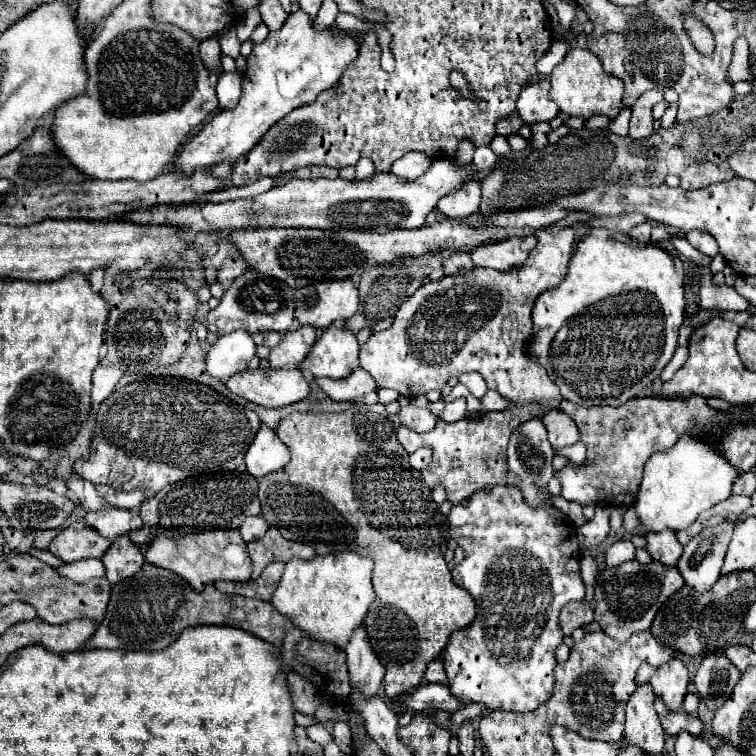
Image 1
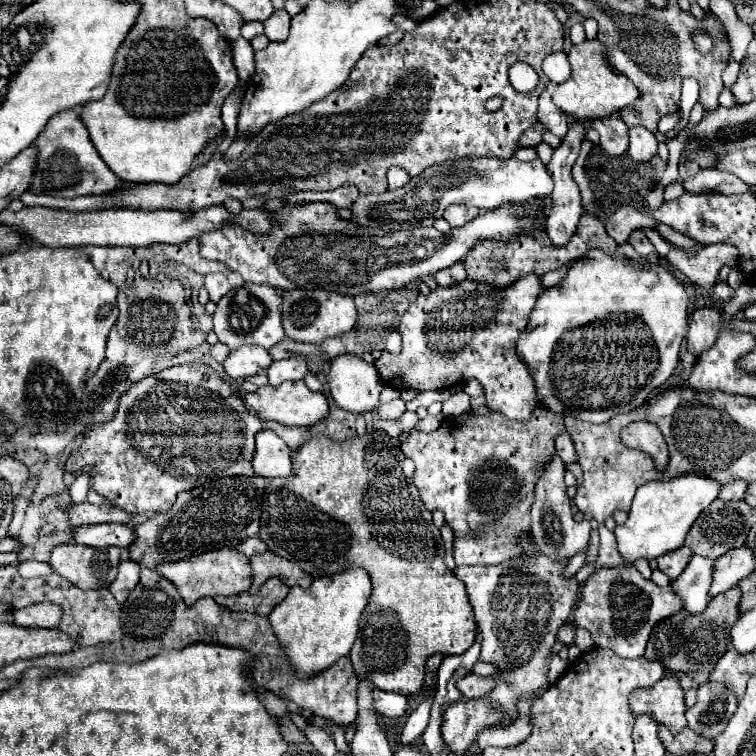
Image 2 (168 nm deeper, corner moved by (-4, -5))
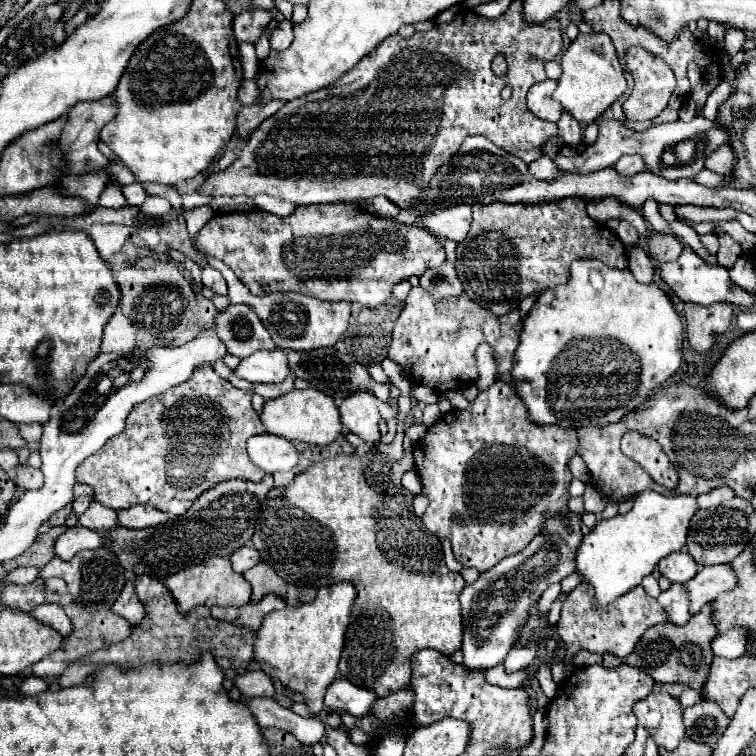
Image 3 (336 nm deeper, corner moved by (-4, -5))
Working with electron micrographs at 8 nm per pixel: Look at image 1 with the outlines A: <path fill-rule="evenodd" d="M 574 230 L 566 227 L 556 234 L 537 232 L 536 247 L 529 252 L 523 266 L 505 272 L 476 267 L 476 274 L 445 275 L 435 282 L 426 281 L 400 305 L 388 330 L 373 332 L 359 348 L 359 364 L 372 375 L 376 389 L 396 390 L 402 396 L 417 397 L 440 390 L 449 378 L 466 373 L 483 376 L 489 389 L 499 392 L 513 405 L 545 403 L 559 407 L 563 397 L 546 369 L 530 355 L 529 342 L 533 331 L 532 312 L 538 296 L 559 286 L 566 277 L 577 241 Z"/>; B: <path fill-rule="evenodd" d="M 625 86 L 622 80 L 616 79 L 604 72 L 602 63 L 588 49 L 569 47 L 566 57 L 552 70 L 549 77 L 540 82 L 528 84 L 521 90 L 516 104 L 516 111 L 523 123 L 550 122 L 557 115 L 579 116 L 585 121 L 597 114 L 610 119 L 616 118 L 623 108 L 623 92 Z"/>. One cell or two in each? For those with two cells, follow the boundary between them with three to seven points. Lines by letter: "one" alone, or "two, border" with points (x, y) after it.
A: one
B: two, border (549, 77), (550, 87), (548, 95), (560, 113)

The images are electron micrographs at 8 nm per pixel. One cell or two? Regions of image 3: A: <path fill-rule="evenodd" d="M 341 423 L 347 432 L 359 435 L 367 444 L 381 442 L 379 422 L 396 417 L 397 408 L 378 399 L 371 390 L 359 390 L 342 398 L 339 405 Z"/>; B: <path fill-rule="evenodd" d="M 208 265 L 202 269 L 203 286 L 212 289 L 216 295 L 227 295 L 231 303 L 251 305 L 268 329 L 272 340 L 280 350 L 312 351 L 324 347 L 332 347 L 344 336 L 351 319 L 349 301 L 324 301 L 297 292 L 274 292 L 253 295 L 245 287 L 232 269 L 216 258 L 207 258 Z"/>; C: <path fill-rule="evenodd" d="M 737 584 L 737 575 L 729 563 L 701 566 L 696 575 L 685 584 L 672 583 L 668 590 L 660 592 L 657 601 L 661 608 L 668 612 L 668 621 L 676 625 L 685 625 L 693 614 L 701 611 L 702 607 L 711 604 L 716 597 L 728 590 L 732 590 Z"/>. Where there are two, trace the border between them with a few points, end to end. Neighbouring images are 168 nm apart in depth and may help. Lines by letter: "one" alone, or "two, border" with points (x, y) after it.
A: one
B: two, border (208, 264), (222, 275), (227, 285), (227, 294)
C: two, border (685, 584), (684, 587), (687, 590), (690, 610), (693, 613)

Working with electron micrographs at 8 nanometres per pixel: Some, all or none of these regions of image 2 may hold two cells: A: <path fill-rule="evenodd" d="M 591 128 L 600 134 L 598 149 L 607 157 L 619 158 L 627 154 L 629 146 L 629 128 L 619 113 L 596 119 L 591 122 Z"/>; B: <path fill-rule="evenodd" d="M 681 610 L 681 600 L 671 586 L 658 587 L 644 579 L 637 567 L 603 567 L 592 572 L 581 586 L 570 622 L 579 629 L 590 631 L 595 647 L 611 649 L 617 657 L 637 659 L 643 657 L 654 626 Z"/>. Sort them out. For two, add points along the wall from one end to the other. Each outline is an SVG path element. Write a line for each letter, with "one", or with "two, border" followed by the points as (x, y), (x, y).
A: one
B: one

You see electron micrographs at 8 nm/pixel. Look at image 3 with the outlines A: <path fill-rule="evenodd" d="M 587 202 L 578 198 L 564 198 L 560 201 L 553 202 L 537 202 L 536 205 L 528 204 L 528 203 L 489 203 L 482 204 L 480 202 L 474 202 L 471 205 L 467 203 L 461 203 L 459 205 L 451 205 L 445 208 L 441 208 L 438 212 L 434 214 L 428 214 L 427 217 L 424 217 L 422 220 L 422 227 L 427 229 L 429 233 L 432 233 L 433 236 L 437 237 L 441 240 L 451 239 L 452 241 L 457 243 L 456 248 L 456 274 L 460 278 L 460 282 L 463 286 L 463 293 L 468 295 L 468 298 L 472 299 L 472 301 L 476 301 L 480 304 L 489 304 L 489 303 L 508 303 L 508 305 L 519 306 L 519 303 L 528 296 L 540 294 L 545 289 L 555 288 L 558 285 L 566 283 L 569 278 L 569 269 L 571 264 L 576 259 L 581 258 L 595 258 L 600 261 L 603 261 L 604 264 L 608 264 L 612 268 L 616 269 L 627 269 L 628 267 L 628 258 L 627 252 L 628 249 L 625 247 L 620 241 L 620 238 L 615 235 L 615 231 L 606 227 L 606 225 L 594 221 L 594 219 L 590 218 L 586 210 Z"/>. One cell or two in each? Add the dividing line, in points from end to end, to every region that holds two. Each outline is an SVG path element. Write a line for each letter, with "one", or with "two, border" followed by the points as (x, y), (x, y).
A: two, border (471, 206), (472, 217), (469, 231), (457, 243)

